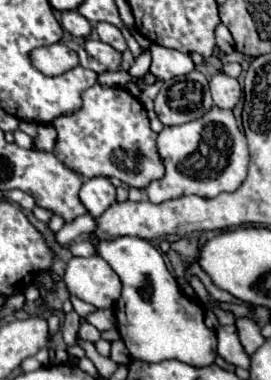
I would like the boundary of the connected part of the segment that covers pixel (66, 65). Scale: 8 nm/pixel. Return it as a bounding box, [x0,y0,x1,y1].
[30,43,78,77]

